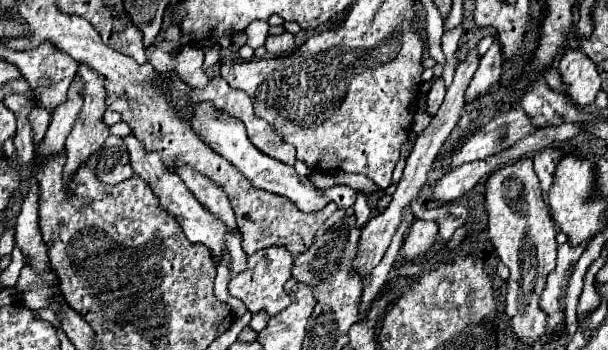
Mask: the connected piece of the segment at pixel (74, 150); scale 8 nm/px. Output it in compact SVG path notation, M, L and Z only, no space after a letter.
M80 64L78 68L78 74L82 76L82 80L86 82L86 88L84 88L84 106L82 106L82 112L80 112L80 118L76 120L74 128L72 128L72 134L68 136L66 140L66 164L64 164L64 182L68 184L74 176L74 172L78 172L80 166L84 166L88 162L88 158L98 152L98 148L102 148L104 140L110 136L110 128L104 124L102 116L104 116L104 98L106 98L106 90L104 90L104 84L102 80L84 64Z

